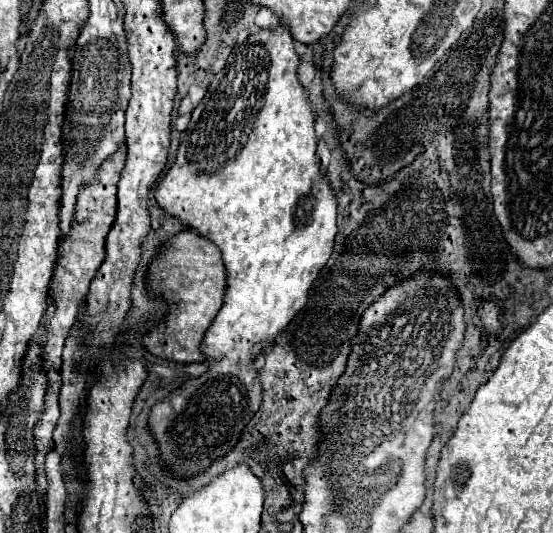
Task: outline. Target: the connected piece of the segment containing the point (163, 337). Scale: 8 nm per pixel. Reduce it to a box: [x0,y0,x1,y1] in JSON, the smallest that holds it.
[142,232,226,364]

